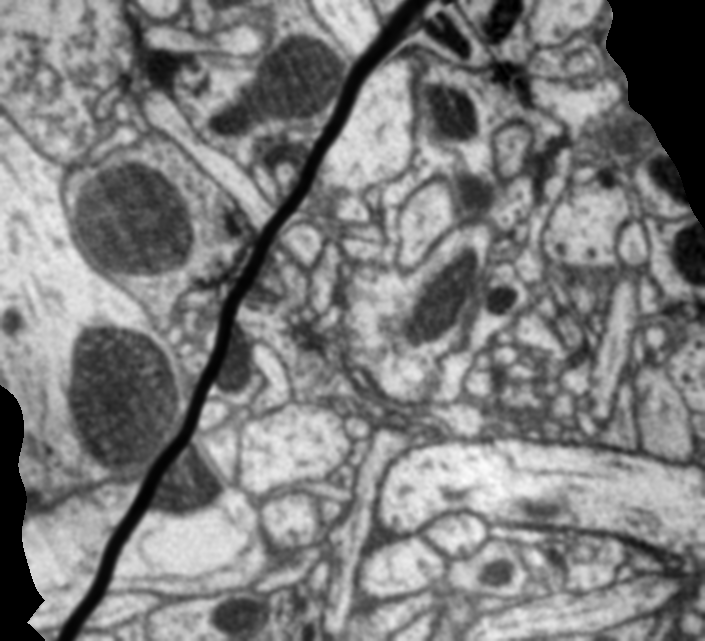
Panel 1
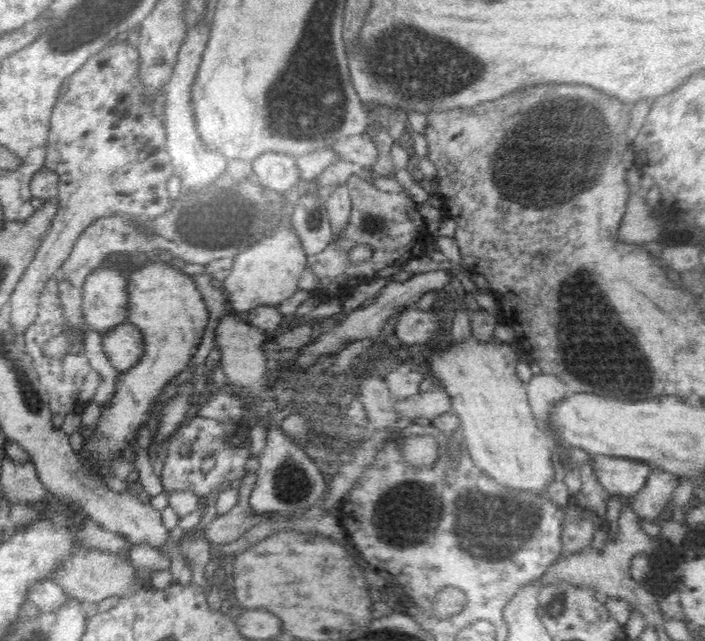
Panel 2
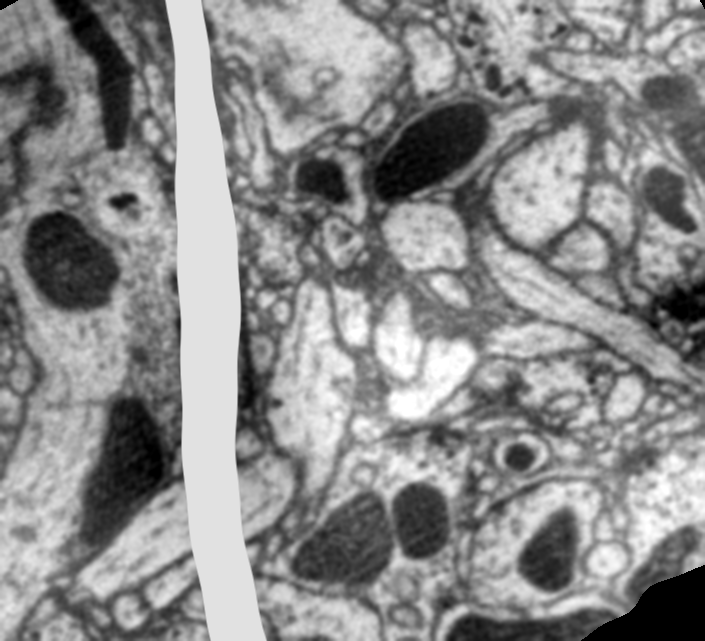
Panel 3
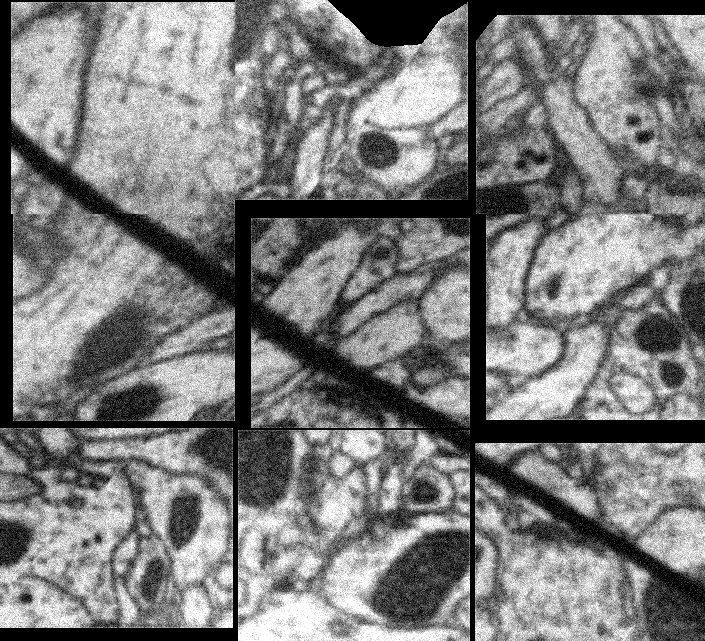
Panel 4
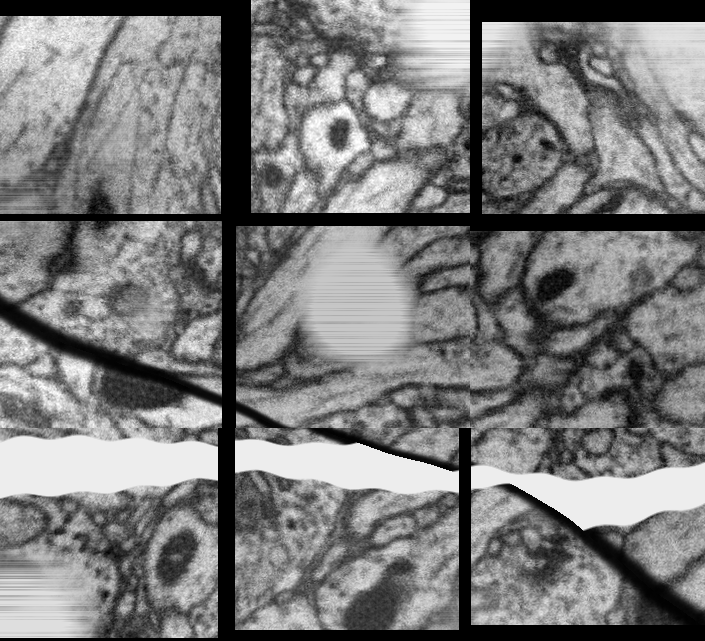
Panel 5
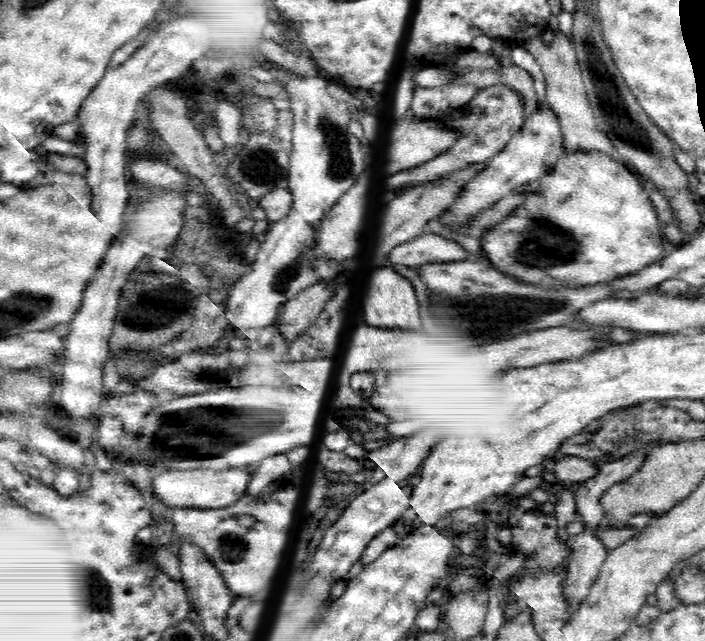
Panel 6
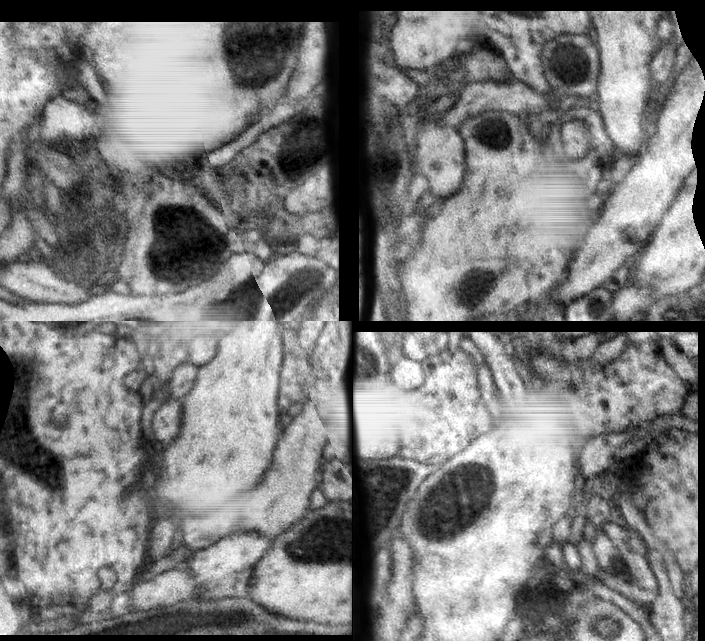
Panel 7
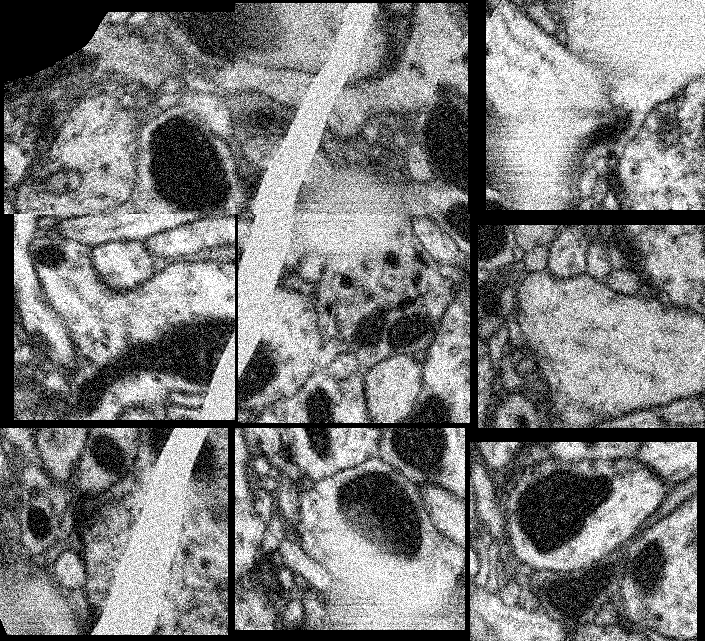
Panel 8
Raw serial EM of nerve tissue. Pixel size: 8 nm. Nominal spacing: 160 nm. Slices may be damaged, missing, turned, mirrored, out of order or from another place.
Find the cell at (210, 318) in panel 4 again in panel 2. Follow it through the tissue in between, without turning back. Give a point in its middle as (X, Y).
(541, 390)

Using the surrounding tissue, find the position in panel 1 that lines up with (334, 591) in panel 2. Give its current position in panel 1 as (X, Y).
(581, 208)

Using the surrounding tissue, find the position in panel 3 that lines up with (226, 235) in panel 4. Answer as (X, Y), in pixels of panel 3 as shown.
(161, 268)

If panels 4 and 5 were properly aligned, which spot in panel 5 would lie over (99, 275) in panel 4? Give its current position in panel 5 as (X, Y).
(69, 287)

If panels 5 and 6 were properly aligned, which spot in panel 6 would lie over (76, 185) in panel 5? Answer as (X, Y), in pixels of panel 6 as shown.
(81, 167)

